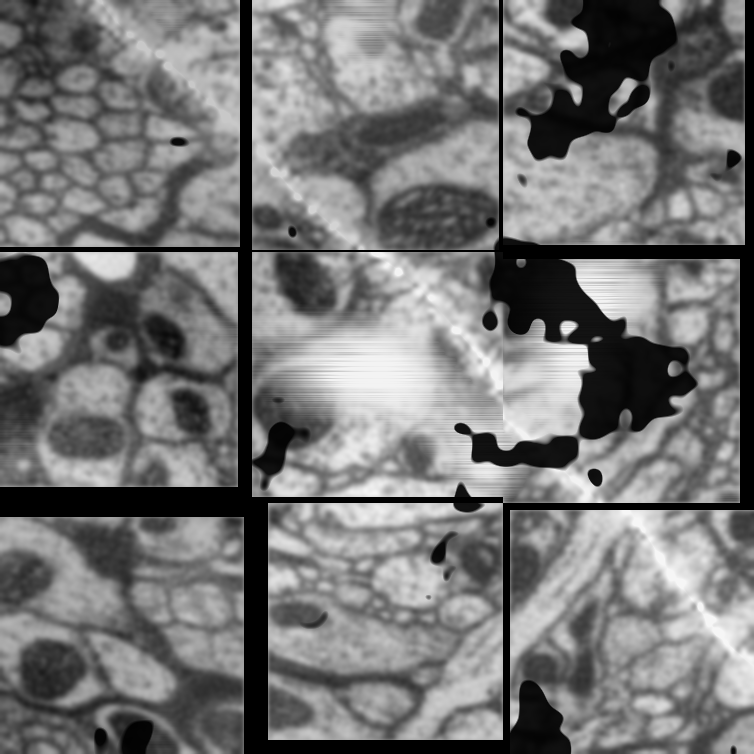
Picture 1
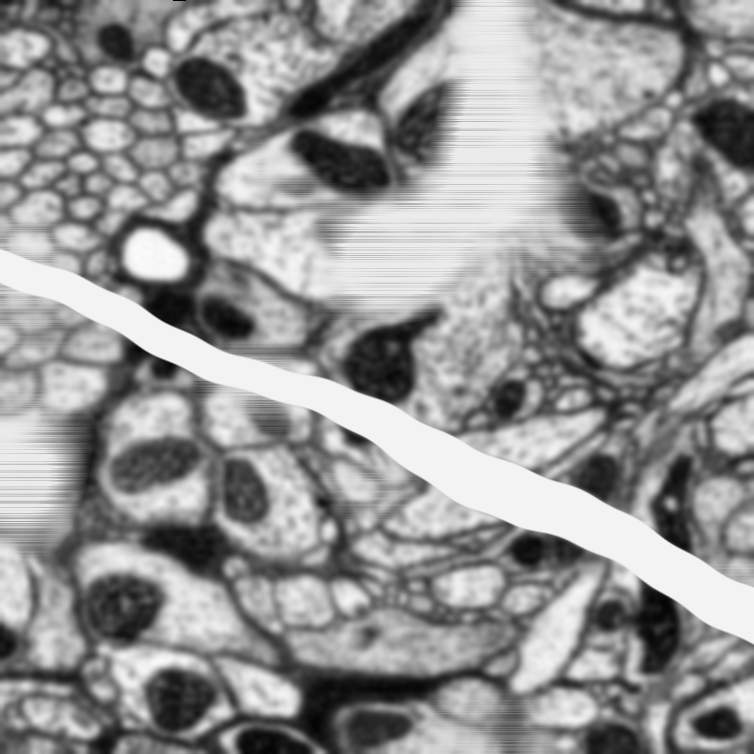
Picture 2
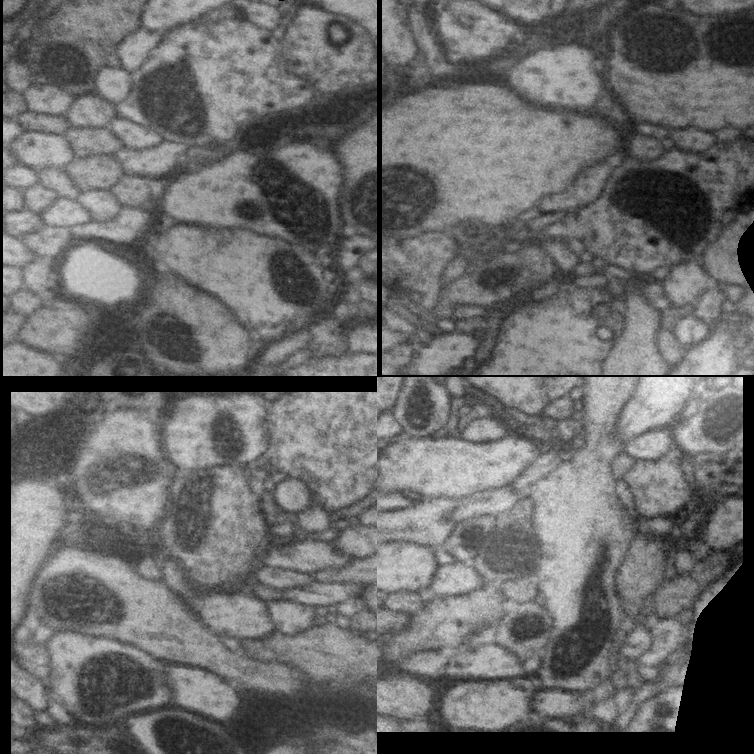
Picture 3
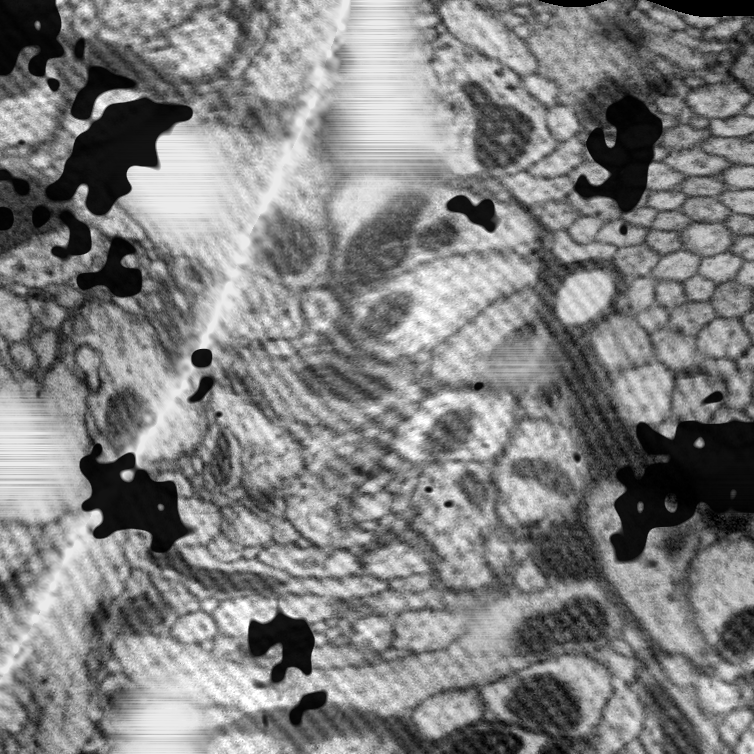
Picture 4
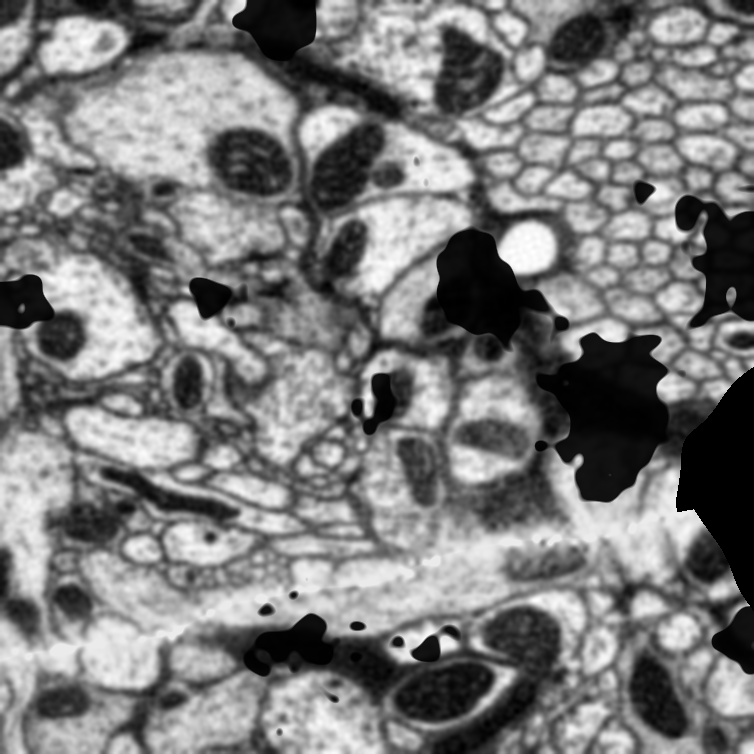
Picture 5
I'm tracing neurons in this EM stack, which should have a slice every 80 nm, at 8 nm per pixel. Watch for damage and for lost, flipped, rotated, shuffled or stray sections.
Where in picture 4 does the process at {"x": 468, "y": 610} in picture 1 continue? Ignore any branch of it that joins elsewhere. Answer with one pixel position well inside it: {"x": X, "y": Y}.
{"x": 197, "y": 627}

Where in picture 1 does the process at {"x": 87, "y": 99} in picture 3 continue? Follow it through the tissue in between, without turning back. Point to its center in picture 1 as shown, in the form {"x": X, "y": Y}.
{"x": 115, "y": 98}

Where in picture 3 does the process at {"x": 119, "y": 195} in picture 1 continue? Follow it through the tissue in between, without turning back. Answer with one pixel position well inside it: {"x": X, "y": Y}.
{"x": 100, "y": 205}

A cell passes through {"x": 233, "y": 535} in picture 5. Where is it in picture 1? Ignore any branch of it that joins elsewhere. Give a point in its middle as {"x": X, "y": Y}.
{"x": 416, "y": 581}

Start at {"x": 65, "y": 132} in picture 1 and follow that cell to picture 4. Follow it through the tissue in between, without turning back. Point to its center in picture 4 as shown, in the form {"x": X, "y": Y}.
{"x": 655, "y": 175}

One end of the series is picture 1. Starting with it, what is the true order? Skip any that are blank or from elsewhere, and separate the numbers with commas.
1, 2, 3, 5, 4

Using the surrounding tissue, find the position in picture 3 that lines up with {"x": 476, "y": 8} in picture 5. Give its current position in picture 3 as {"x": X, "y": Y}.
{"x": 167, "y": 28}

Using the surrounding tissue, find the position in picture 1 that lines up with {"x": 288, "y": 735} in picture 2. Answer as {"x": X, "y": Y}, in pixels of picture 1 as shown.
{"x": 160, "y": 722}

